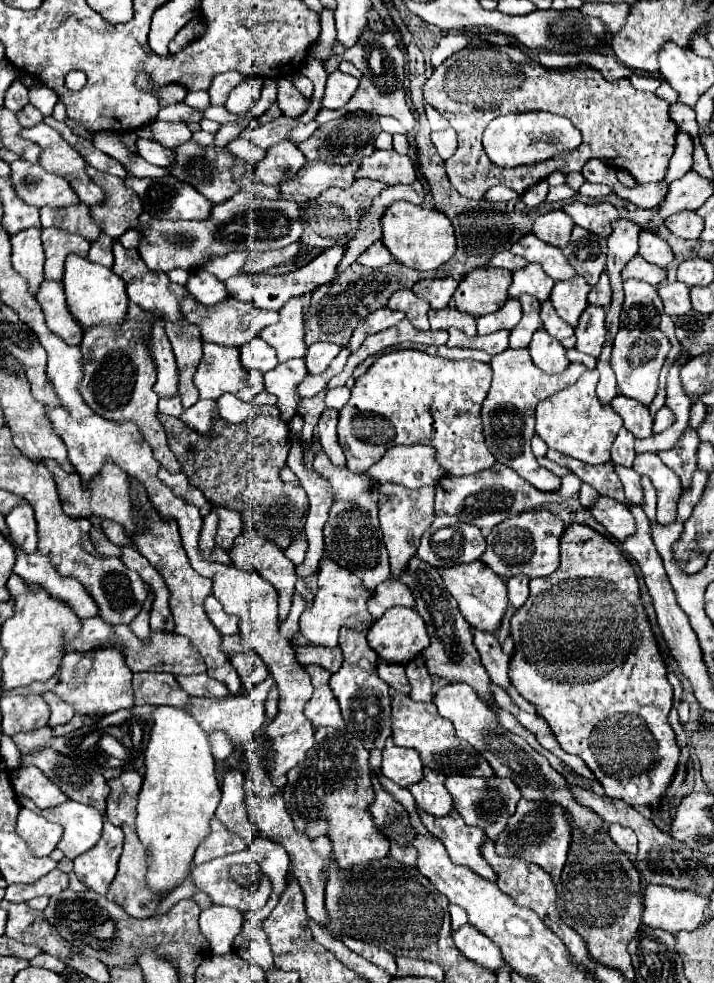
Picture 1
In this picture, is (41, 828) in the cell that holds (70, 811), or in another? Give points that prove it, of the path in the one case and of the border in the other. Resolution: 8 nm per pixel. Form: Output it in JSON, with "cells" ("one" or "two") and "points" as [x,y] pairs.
{"cells":"two","points":[[28,809],[34,810],[46,819],[61,825],[63,833],[57,848]]}

